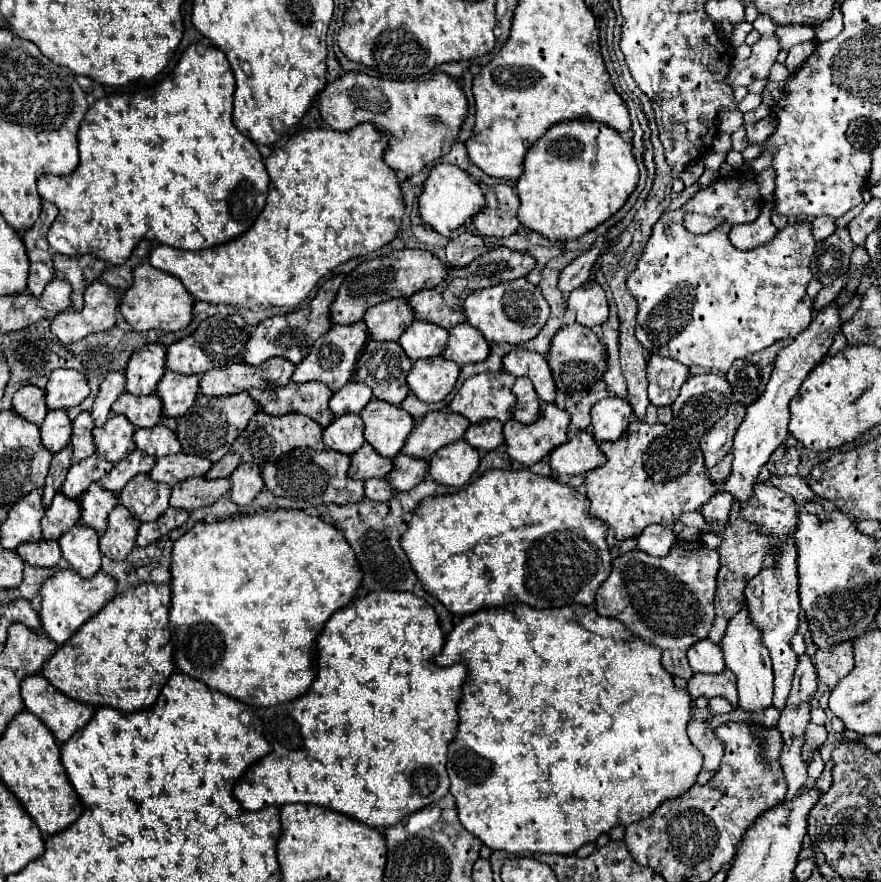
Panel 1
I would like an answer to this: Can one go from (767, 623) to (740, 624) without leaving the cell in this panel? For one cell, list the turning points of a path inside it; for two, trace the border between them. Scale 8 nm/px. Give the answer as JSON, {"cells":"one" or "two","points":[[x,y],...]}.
{"cells":"two","points":[[746,606],[748,607],[751,623],[754,623],[758,630],[760,630],[761,641],[770,655],[771,667],[774,673],[772,703]]}

